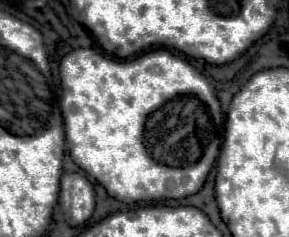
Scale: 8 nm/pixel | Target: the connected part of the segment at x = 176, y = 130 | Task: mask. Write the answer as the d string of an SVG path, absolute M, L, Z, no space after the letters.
M156 48L151 51L142 53L135 59L125 59L125 61L117 61L117 59L109 59L99 55L95 49L73 49L71 53L67 53L61 59L59 65L59 73L61 73L61 85L63 85L63 99L61 99L61 111L63 111L63 121L65 121L65 137L71 143L71 157L73 161L89 173L89 177L97 179L111 197L123 201L123 203L135 203L135 201L153 201L153 199L183 199L189 195L195 195L211 167L213 161L217 159L219 147L223 143L223 135L225 135L225 119L221 113L221 105L217 95L213 93L211 85L207 83L205 76L200 73L193 65L189 65L185 59L173 55L171 51L162 48Z

